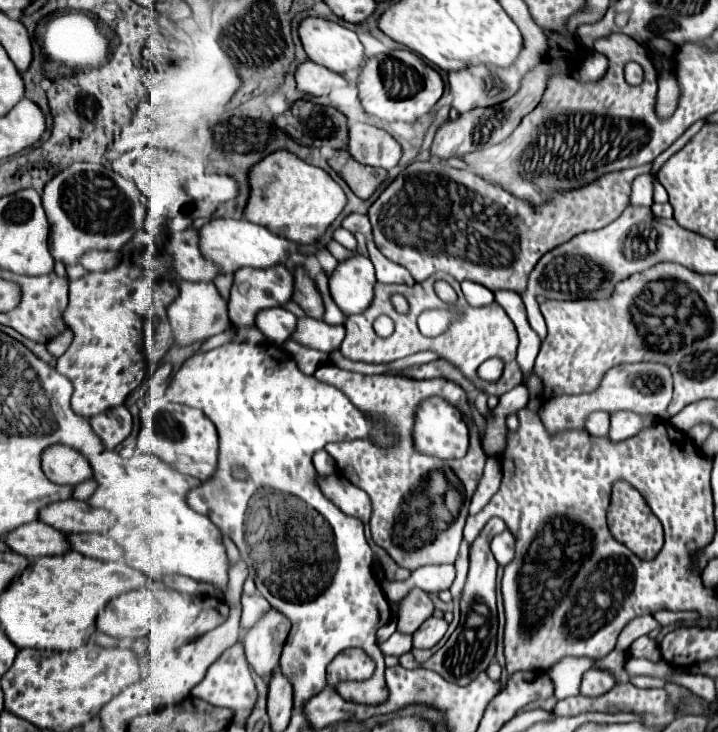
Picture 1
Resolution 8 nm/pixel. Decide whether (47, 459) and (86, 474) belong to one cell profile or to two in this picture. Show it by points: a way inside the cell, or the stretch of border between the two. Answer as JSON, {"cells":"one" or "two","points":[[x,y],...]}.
{"cells":"one","points":[[75,477]]}

